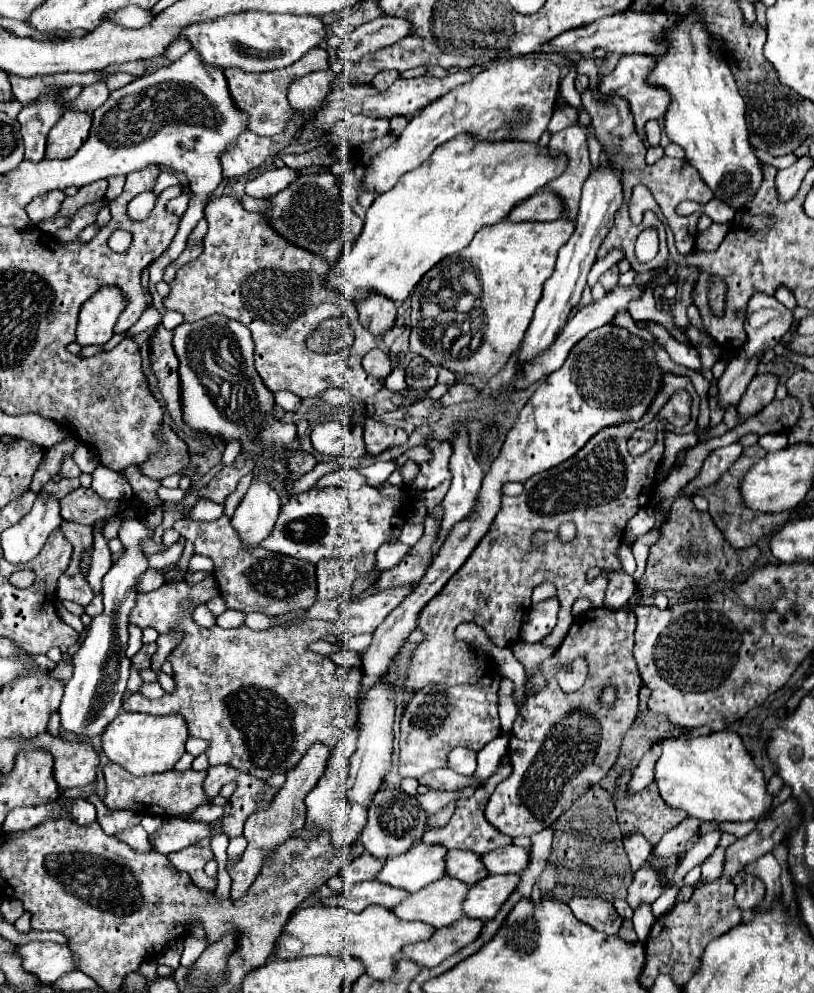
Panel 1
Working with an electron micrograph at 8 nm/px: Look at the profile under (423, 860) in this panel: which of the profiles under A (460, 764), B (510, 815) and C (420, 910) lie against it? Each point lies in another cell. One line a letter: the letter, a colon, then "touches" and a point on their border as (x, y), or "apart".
A: apart
B: apart
C: touches (426, 885)

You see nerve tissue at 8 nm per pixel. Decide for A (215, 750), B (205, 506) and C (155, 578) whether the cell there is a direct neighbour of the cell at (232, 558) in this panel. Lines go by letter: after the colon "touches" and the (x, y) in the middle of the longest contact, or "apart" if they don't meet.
A: touches (217, 583)
B: touches (204, 520)
C: apart

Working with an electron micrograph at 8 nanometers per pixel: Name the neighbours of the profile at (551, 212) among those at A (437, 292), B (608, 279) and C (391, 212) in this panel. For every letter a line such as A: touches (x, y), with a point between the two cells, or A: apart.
A: touches (533, 221)
B: apart
C: touches (523, 200)

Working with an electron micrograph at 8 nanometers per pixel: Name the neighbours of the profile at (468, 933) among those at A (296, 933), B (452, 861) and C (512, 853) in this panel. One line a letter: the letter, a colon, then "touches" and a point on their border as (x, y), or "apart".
A: touches (416, 942)
B: apart
C: apart

